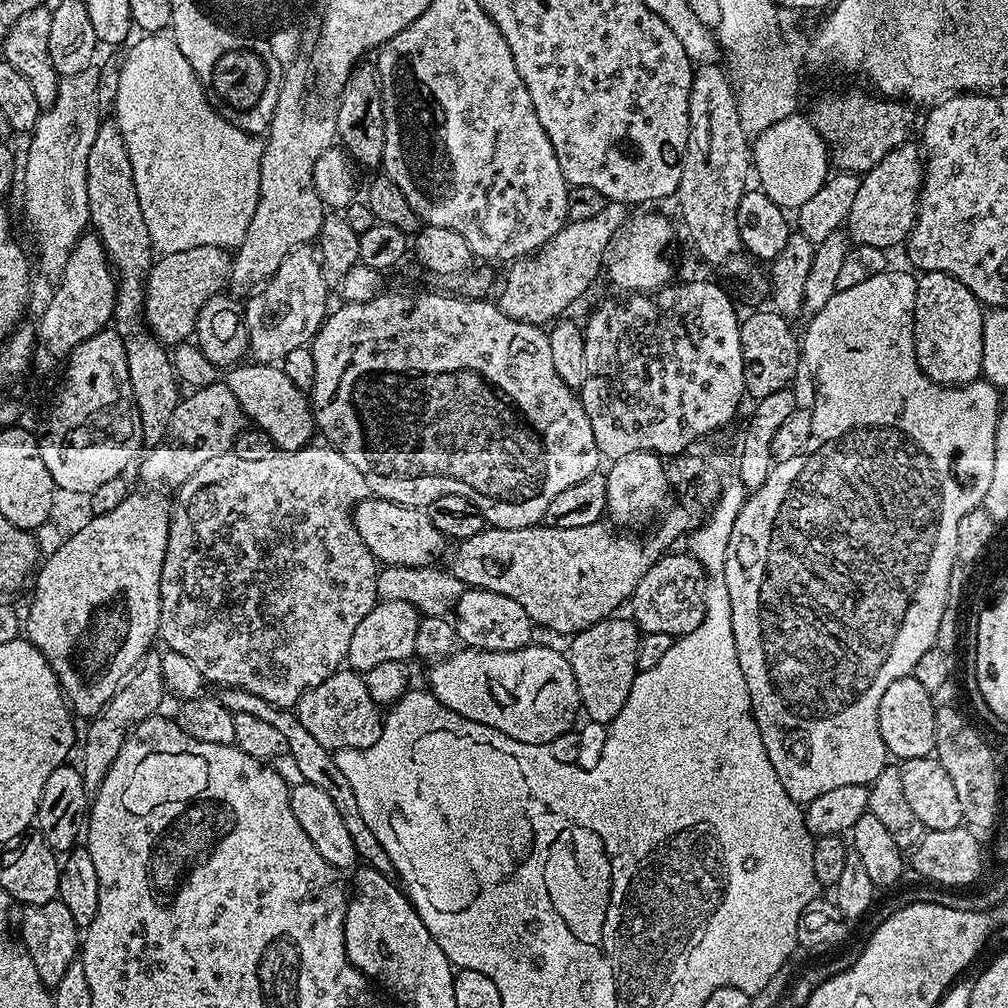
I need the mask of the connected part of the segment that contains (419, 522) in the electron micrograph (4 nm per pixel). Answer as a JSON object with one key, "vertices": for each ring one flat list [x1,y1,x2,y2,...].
{"vertices":[[371,495,353,508,352,521,358,534,362,534,362,542,366,542,370,554,381,565,426,568,435,565,436,559,444,552,446,537,438,530,438,526,434,526,434,522,430,522,425,509,395,504]]}

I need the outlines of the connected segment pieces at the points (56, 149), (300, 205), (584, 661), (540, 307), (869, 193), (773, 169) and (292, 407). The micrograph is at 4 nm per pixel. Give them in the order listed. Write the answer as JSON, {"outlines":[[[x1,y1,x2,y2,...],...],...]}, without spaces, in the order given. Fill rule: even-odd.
{"outlines":[[[95,67,61,76,58,94,50,107,41,111,30,133,28,153,22,156,24,216,40,259,39,275,60,277,74,246,89,227,86,170,90,146,102,123,99,77]],[[289,63,283,73,278,106,274,110,274,118,266,133,268,141,266,139,263,141,260,154,258,206,254,210,254,218,250,218,250,226,242,238,240,247,235,249,232,256,232,272,228,275,228,284,231,295,236,298,244,298,255,293,257,289,267,284,268,279,278,270,278,266,282,266,284,259,295,248,315,241,320,235,320,226,326,215,326,207,315,190,312,175,319,156,329,151,337,139,336,121,331,115,315,116,314,113,308,112,307,106,304,105,304,95,308,92,308,72,298,63]],[[605,618,594,626,575,633,571,637,572,645,566,648,570,666,574,670,574,682,578,686,580,706,583,715,605,726,626,706,626,698,630,698,630,686,634,686,634,678,638,671,638,650,640,649,639,628,631,619]],[[608,200,605,208,597,217,589,218,586,221,574,221,564,225,564,231,554,234,554,238,549,244,545,244,539,252,532,253,531,256,523,257,519,260,511,261,508,273,504,276,504,281,499,281,500,300,498,307,510,318,521,320,527,324,537,326,547,325,557,318,563,317,564,312,575,300,580,300,588,292,588,287,596,280,596,275,601,275,600,259,609,251,610,245,620,235,625,224,630,219,630,208,627,204,621,204,618,200]],[[912,142,899,144,878,166,860,176,858,195,846,221,846,232,852,244,878,246,892,250,895,244,903,245,916,221,916,207,920,204,920,190,924,186,926,161,921,149]],[[793,114,782,118,782,122,778,122,770,127,764,133,761,133,750,148,750,160,754,165,754,176,760,179,758,184,759,191,767,194,779,208,785,210,795,210,802,206,802,202,818,194,818,190,822,190,825,180,830,175,830,148,824,143,820,137,820,131,814,127,813,121,808,120,801,114]],[[247,364,229,369,224,377,224,383,242,406,245,417,251,423,254,421,253,425,265,432,279,451,296,452,305,447,313,439,316,427,309,399,303,389,294,386,284,370,277,365]]]}

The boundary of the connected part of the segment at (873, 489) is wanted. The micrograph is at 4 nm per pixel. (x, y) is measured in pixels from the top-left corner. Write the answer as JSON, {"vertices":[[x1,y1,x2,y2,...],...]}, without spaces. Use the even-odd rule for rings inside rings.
{"vertices":[[889,270,874,274,874,278,858,286,850,286,850,290,836,291,830,302,807,321,804,336,802,332,802,360,812,371,812,380,816,383,816,401,810,404,812,421,808,443,801,455,781,460,773,467,763,487,745,499,738,518,734,518,734,530,730,530,724,577,726,590,730,590,738,662,746,678,746,690,750,690,752,713,762,734,762,746,766,746,766,754,780,776,786,794,801,806,818,798,818,794,826,794,826,790,838,790,838,786,871,785,889,763,888,748,878,730,878,702,882,702,882,694,886,694,890,682,911,676,914,666,918,666,918,658,936,647,950,582,958,568,958,522,962,522,962,517,970,514,970,510,983,505,993,481,1001,393,983,378,959,386,934,384,920,369,914,342,917,277,908,272]]}

